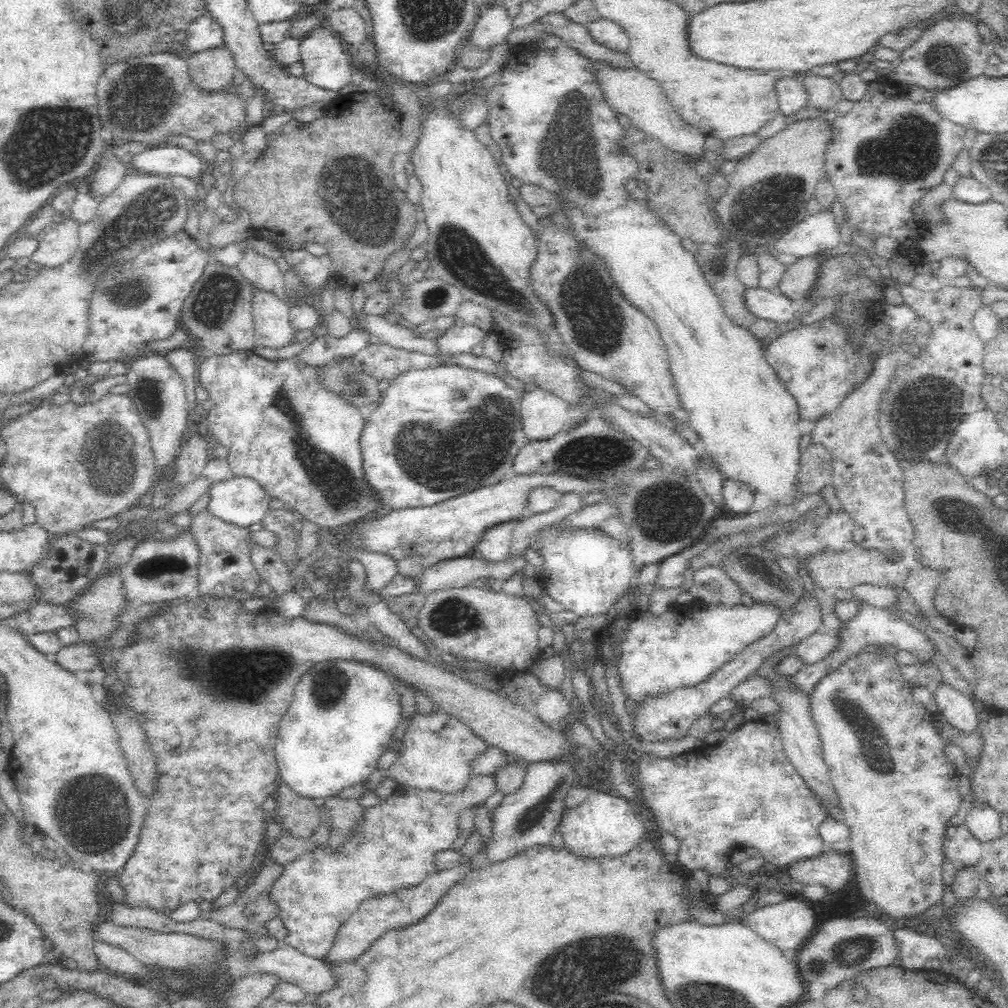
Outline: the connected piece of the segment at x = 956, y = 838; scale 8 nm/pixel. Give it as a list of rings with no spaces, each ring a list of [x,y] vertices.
[[[950,824],[943,845],[946,857],[958,868],[976,866],[986,849],[986,845],[964,824],[957,826]]]

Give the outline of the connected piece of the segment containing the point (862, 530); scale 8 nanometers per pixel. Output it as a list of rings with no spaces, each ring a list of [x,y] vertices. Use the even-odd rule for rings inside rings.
[[[902,344],[899,351],[880,356],[868,382],[851,392],[832,414],[819,418],[812,430],[813,442],[823,442],[832,453],[832,484],[842,510],[852,519],[854,546],[880,551],[895,564],[902,561],[904,552],[913,544],[915,530],[914,522],[905,509],[901,461],[880,439],[876,406],[880,392],[887,388],[894,364],[904,360],[906,352],[910,354],[910,349]]]

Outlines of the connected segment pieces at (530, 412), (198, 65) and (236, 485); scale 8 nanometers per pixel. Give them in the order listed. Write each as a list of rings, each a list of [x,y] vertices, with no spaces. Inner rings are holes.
[[[537,388],[522,393],[520,424],[526,440],[546,440],[566,422],[566,403],[551,390]]]
[[[225,46],[221,49],[193,53],[186,61],[188,77],[199,96],[210,96],[229,90],[237,68]]]
[[[249,476],[215,481],[208,491],[211,493],[209,509],[226,522],[242,527],[262,522],[273,499],[259,480]]]

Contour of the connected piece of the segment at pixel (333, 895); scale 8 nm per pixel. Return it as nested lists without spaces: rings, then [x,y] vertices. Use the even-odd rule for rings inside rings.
[[[475,775],[464,790],[454,794],[399,786],[382,804],[366,808],[365,821],[359,826],[361,831],[355,837],[346,838],[342,852],[333,856],[326,849],[316,849],[285,865],[281,877],[271,886],[271,893],[279,900],[282,909],[281,920],[289,931],[284,942],[306,956],[322,958],[334,940],[338,926],[350,918],[360,900],[400,886],[414,886],[435,872],[432,867],[435,856],[450,849],[454,838],[460,836],[456,831],[456,818],[462,808],[482,805],[496,791],[494,775]]]

